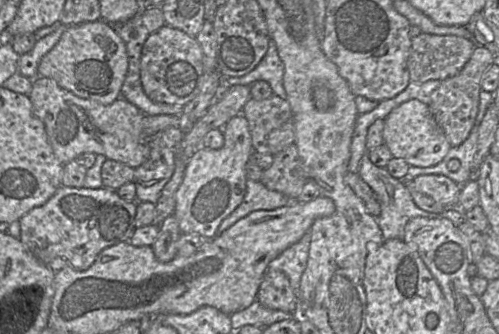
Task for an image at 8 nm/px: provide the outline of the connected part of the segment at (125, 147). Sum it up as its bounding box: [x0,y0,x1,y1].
[28,77,151,169]

